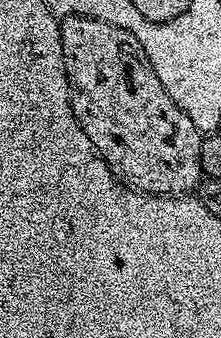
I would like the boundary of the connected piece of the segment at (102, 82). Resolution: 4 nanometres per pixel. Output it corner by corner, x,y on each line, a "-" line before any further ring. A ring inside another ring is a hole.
66,16
60,20
60,37
62,38
62,58
66,66
68,75
68,87
72,89
72,112
78,118
82,130
90,138
90,142
100,144
104,148
104,156
116,164
116,172
124,172
124,176
132,176
132,184
140,184
140,188
188,188
188,184
199,185
202,179
200,171
200,141
202,133
186,118
184,111
166,94
166,86
158,82
158,74
154,74
154,66
150,66
148,56
144,52
143,46
126,30
122,30
113,24
107,24
94,18
85,16

